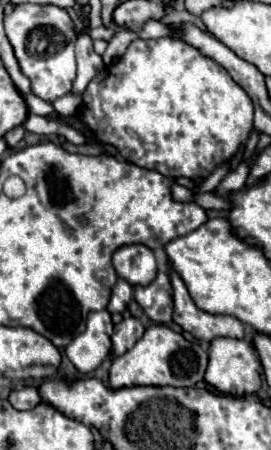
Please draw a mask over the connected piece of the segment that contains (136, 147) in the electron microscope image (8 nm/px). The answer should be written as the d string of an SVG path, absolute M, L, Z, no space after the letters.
M178 38L134 40L126 54L94 76L84 92L80 110L82 122L102 144L112 144L118 154L140 168L156 170L164 176L208 178L218 166L230 162L254 132L252 100L238 88L232 76L214 60L206 60L198 48L190 48Z

